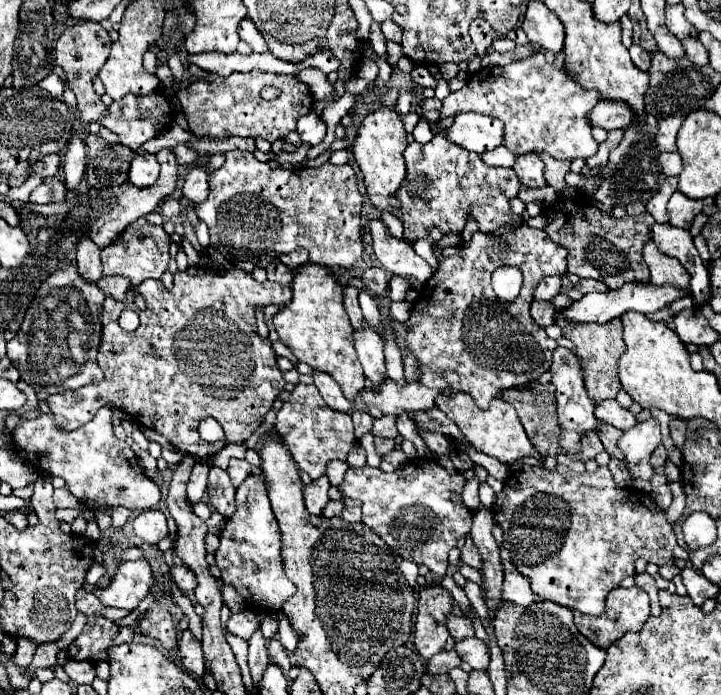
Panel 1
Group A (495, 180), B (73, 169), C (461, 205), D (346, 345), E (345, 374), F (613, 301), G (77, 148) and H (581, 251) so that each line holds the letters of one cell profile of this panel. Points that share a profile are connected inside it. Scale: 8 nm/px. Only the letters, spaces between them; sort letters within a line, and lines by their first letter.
A C
B G
D E
F
H

